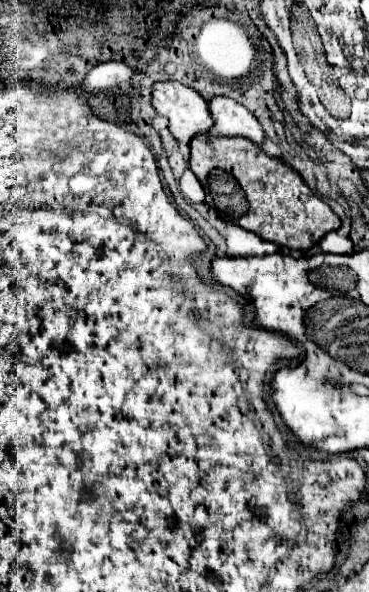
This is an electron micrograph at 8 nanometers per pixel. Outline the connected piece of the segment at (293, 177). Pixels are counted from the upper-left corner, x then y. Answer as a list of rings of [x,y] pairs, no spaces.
[[[197,135],[191,141],[191,171],[199,179],[205,189],[205,201],[209,207],[217,211],[217,215],[227,221],[235,223],[247,231],[257,233],[261,239],[275,243],[277,247],[289,247],[293,251],[307,251],[317,245],[323,235],[329,231],[339,229],[341,221],[331,211],[331,207],[315,197],[305,181],[285,163],[279,159],[269,157],[261,147],[243,139],[243,137],[211,137],[211,135]]]

